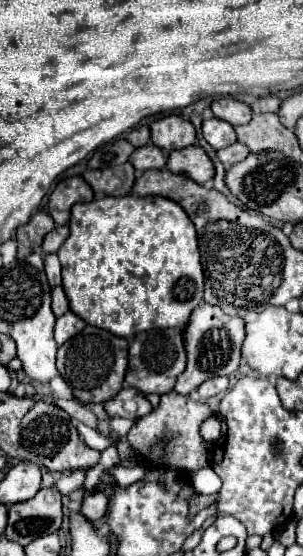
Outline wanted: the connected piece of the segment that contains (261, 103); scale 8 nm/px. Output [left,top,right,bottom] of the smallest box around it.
[252,95,280,113]

